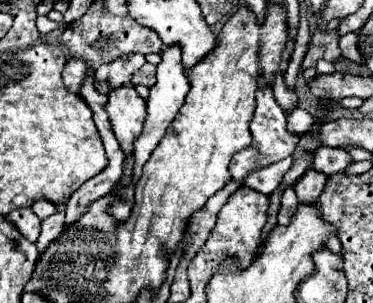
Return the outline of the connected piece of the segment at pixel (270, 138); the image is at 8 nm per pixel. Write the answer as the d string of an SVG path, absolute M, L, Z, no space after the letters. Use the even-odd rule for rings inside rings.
M260 75L258 79L258 91L256 91L256 111L254 111L254 119L250 123L250 133L252 133L252 143L250 147L246 147L244 151L238 151L234 157L232 157L232 163L230 163L230 175L232 179L236 181L244 181L244 177L254 171L254 169L260 169L260 167L266 167L266 165L272 165L284 157L290 157L296 149L296 143L300 137L296 135L290 135L286 131L286 115L284 111L280 109L280 105L274 101L274 95L272 95L272 89L264 83L264 77Z

